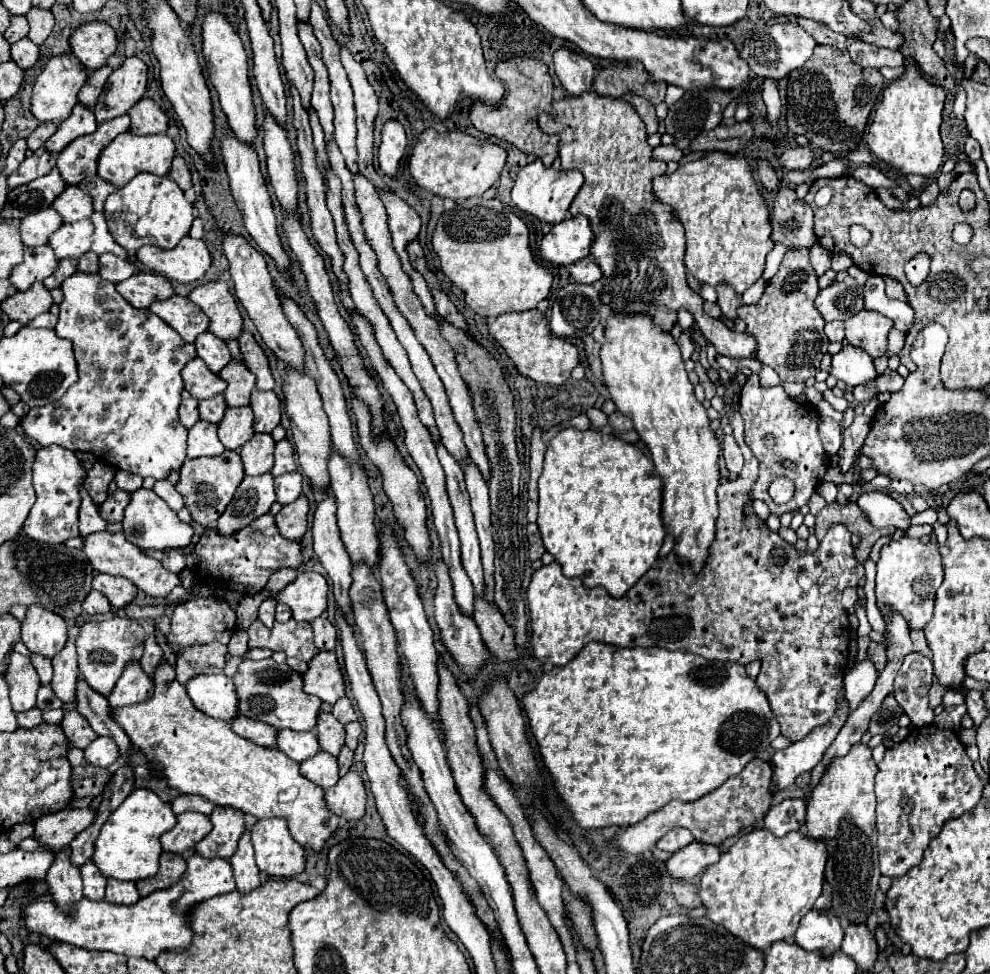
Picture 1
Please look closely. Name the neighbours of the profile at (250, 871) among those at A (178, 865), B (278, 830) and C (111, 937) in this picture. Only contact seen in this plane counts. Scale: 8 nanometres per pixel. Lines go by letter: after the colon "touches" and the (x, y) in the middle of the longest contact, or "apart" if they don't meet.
A: apart
B: touches (253, 853)
C: touches (232, 874)

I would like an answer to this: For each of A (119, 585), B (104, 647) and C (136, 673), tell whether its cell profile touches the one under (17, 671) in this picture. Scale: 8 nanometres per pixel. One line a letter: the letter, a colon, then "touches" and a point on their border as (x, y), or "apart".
A: apart
B: apart
C: apart

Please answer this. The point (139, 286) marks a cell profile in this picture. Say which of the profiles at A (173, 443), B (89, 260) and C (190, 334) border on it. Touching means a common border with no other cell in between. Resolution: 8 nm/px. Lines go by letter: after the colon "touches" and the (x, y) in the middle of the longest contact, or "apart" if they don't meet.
A: touches (128, 301)
B: apart
C: touches (160, 300)

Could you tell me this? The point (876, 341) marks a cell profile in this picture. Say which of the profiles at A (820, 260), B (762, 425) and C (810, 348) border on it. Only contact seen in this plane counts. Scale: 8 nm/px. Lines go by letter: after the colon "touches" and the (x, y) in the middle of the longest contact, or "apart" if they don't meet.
A: apart
B: apart
C: apart

